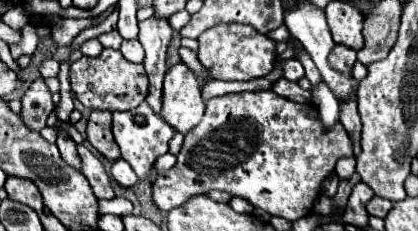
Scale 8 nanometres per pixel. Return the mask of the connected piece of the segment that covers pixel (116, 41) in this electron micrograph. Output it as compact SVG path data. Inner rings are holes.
M112 30L108 34L102 34L102 36L98 36L98 40L102 42L104 48L112 48L112 50L118 50L120 44L122 44L122 38L120 38L118 30Z

